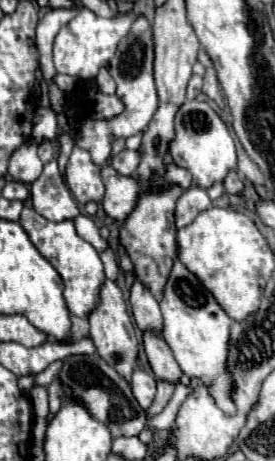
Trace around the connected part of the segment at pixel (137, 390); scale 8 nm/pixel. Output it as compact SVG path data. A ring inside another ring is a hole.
M137 369L133 373L133 381L131 381L131 389L133 389L133 395L135 399L139 401L139 405L143 409L147 409L151 403L153 403L153 397L157 393L157 381L155 377L151 377L149 373Z

